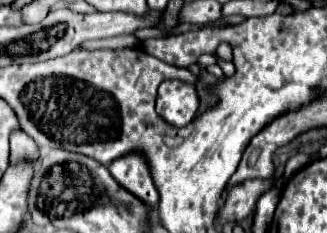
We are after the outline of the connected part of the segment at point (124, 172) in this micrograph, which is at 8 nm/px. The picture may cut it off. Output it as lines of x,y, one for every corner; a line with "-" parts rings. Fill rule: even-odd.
130,153
126,157
120,157
108,167
108,171
112,173
112,177
116,177
116,181
120,181
120,185
124,185
124,189
136,193
136,197
140,197
144,205
148,205
150,209
158,205
158,191
152,185
150,169
142,155

